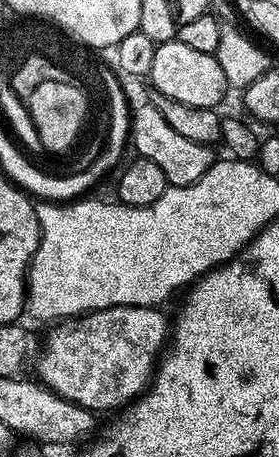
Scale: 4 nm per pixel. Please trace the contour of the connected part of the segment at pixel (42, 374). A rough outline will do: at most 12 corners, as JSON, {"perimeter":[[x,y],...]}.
{"perimeter":[[102,308],[53,324],[45,388],[93,413],[151,384],[163,310]]}

